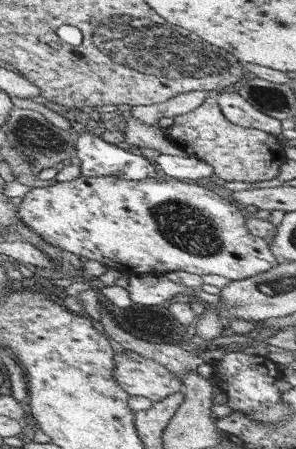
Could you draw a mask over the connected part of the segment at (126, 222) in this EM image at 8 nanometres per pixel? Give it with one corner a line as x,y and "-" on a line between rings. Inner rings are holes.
80,175
72,181
30,188
16,206
16,217
45,243
70,251
83,260
113,267
127,276
186,271
199,276
221,275
235,281
263,273
279,264
268,244
248,233
244,226
246,215
239,206
199,182
158,177
133,181
119,176

